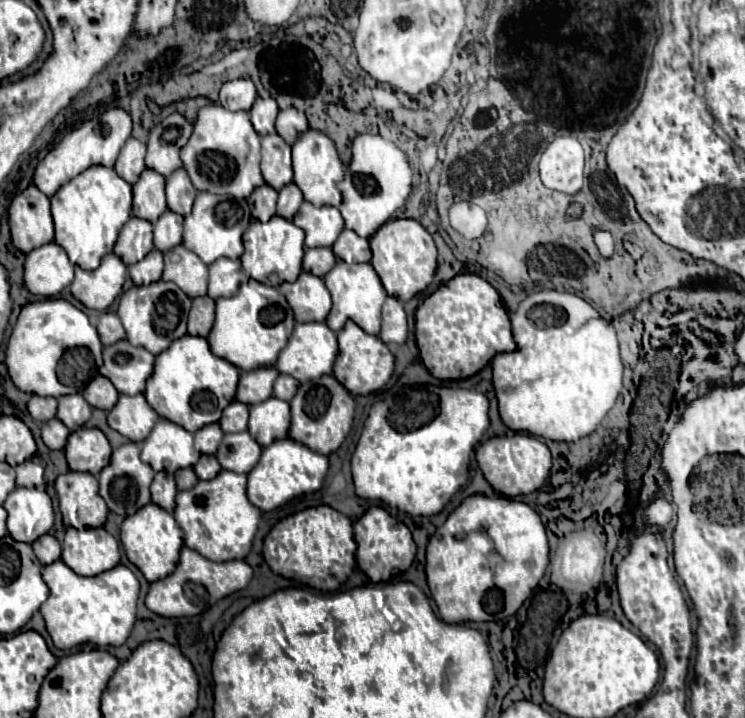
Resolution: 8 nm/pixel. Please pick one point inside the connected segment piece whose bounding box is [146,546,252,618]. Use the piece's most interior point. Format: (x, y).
(197, 584)

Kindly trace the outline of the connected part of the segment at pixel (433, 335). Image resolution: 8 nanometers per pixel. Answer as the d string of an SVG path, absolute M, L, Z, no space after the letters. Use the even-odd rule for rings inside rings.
M458 274L430 294L416 310L416 342L420 358L432 376L462 380L474 376L500 352L516 348L508 310L500 294L476 274Z

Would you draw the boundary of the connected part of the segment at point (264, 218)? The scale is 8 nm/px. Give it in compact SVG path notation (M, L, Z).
M268 184L254 190L254 194L248 198L252 216L260 222L268 222L276 214L276 200L278 200L278 192Z

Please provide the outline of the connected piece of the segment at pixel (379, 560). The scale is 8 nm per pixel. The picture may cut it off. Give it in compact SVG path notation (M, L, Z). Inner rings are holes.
M370 508L366 514L354 524L354 542L356 542L356 560L358 566L364 570L364 574L374 582L388 582L396 574L404 572L414 556L416 556L416 544L412 540L410 530L396 518L392 518L384 508Z

